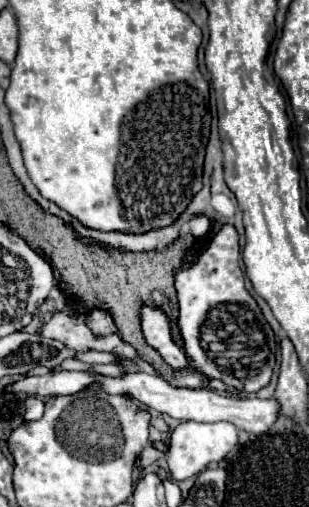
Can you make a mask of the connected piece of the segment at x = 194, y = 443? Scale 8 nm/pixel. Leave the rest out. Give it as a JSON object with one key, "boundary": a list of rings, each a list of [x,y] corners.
{"boundary":[[[181,422],[169,440],[169,452],[167,452],[167,466],[171,472],[171,478],[185,480],[191,476],[197,476],[203,468],[207,468],[211,462],[221,462],[233,446],[239,442],[239,432],[235,424],[231,422]]]}

